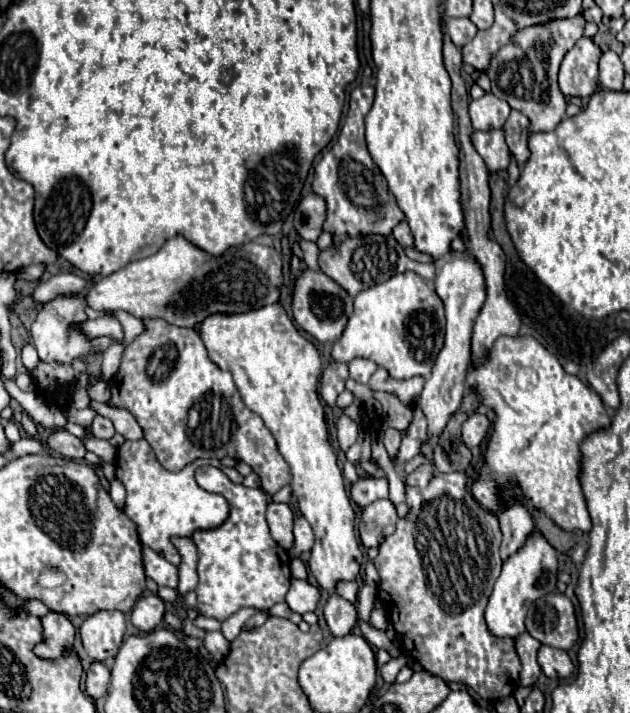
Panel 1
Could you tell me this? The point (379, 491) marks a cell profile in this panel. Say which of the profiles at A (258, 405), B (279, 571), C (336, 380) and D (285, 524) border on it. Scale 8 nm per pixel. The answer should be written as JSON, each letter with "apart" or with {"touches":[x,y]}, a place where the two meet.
{"A":{"touches":[351,499]},"B":"apart","C":"apart","D":"apart"}

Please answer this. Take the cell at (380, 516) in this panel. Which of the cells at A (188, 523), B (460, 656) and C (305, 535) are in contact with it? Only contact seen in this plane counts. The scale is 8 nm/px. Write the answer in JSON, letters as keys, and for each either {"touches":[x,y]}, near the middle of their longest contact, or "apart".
{"A":"apart","B":{"touches":[391,533]},"C":"apart"}

